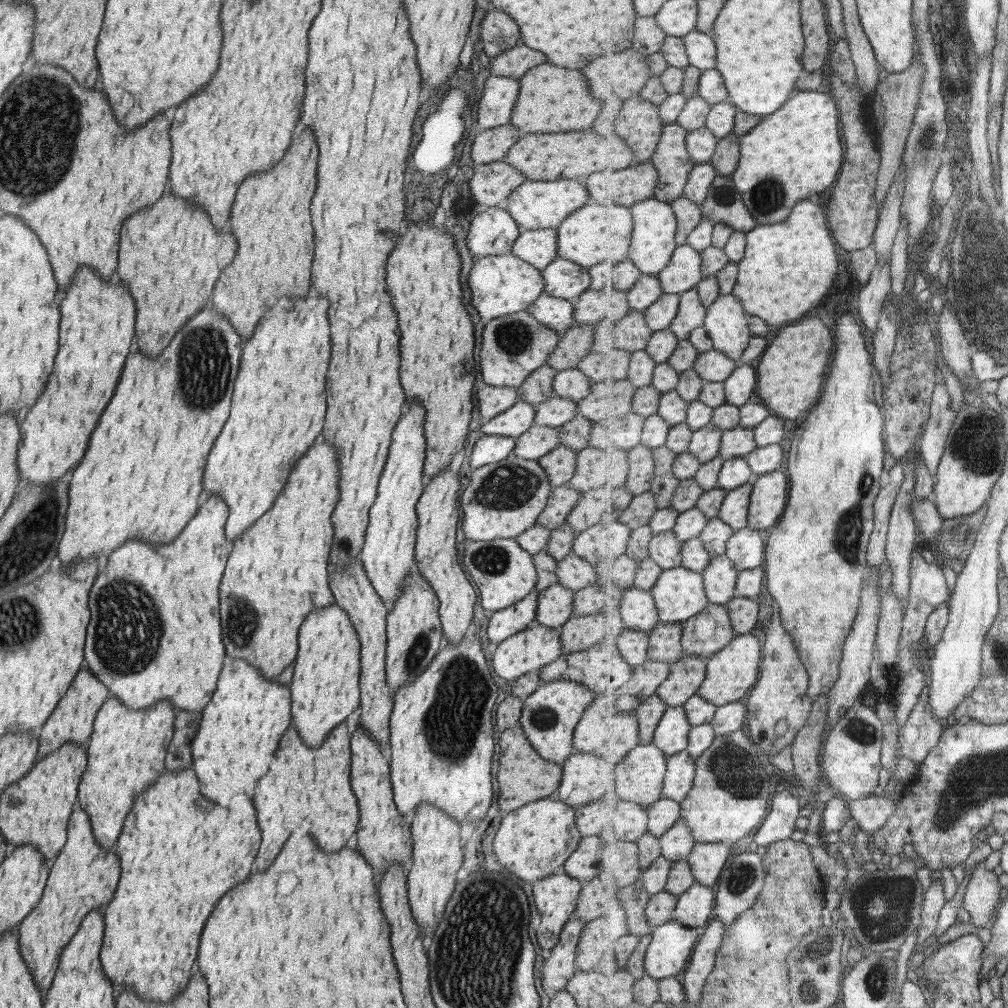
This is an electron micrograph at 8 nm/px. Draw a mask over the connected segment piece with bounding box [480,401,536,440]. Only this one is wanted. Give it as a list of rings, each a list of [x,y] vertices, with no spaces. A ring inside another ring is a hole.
[[[518,401],[502,414],[498,414],[486,424],[482,424],[480,431],[484,435],[508,436],[516,440],[534,425],[535,416],[534,406]]]

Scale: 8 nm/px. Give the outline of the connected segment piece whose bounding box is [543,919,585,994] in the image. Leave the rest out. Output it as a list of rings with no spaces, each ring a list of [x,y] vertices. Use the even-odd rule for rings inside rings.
[[[570,919],[560,933],[557,945],[551,949],[551,956],[544,959],[543,988],[548,994],[566,990],[568,981],[578,969],[575,965],[575,952],[585,922]]]

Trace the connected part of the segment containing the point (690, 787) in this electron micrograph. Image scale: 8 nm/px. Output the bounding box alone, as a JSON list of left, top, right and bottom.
[665,750,698,802]

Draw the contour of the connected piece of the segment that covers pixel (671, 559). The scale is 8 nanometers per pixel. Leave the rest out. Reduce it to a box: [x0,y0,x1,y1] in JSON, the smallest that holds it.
[651,530,685,569]

